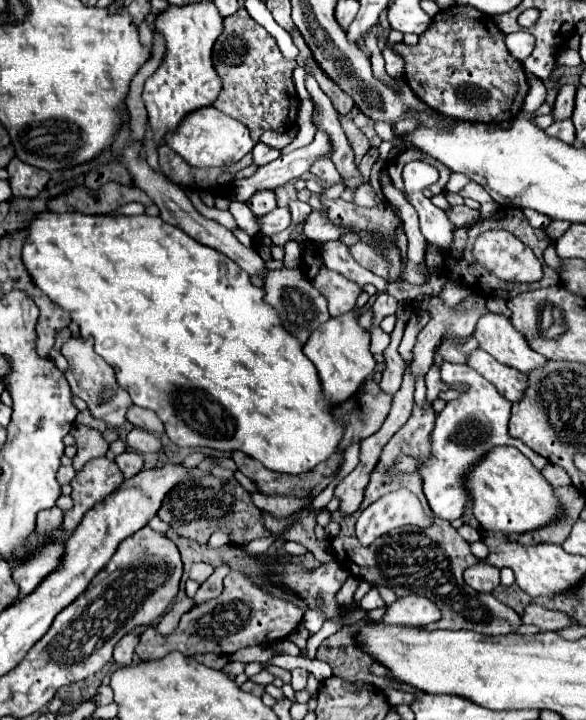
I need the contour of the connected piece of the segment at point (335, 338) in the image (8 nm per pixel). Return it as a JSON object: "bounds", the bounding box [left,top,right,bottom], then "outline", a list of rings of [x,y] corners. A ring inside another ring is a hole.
{"bounds":[303,312,375,402],"outline":[[[355,312],[341,314],[337,318],[321,324],[303,346],[305,356],[315,364],[323,396],[329,402],[345,402],[351,394],[357,392],[361,382],[373,374],[375,358],[369,352],[369,334],[359,326]]]}

